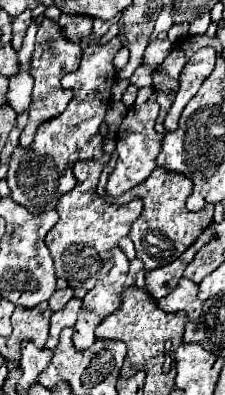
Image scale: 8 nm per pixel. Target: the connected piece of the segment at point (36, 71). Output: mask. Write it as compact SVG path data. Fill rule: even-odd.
M45 18L41 22L41 26L39 26L35 52L33 52L33 58L31 58L31 74L35 78L35 88L33 88L33 100L31 100L31 106L29 106L29 122L23 128L21 138L19 138L23 148L27 148L33 142L33 134L35 134L35 130L37 130L37 126L41 122L47 122L47 120L59 116L67 108L73 92L65 90L61 86L61 78L67 72L77 70L79 68L79 60L81 60L81 44L69 40L65 36L65 30L57 22L53 22L51 18Z

